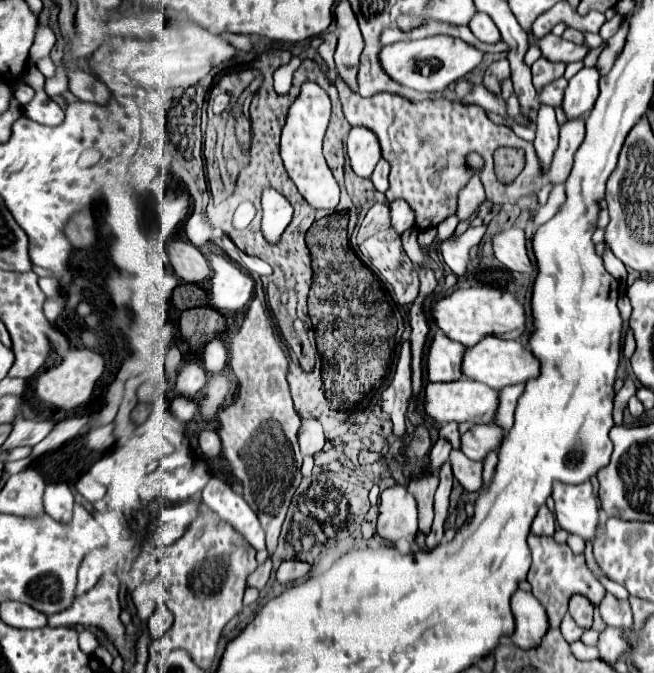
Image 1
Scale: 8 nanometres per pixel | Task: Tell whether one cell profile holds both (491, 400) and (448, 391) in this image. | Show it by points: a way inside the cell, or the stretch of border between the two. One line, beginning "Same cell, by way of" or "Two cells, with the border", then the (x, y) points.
Same cell, by way of (449, 396)

